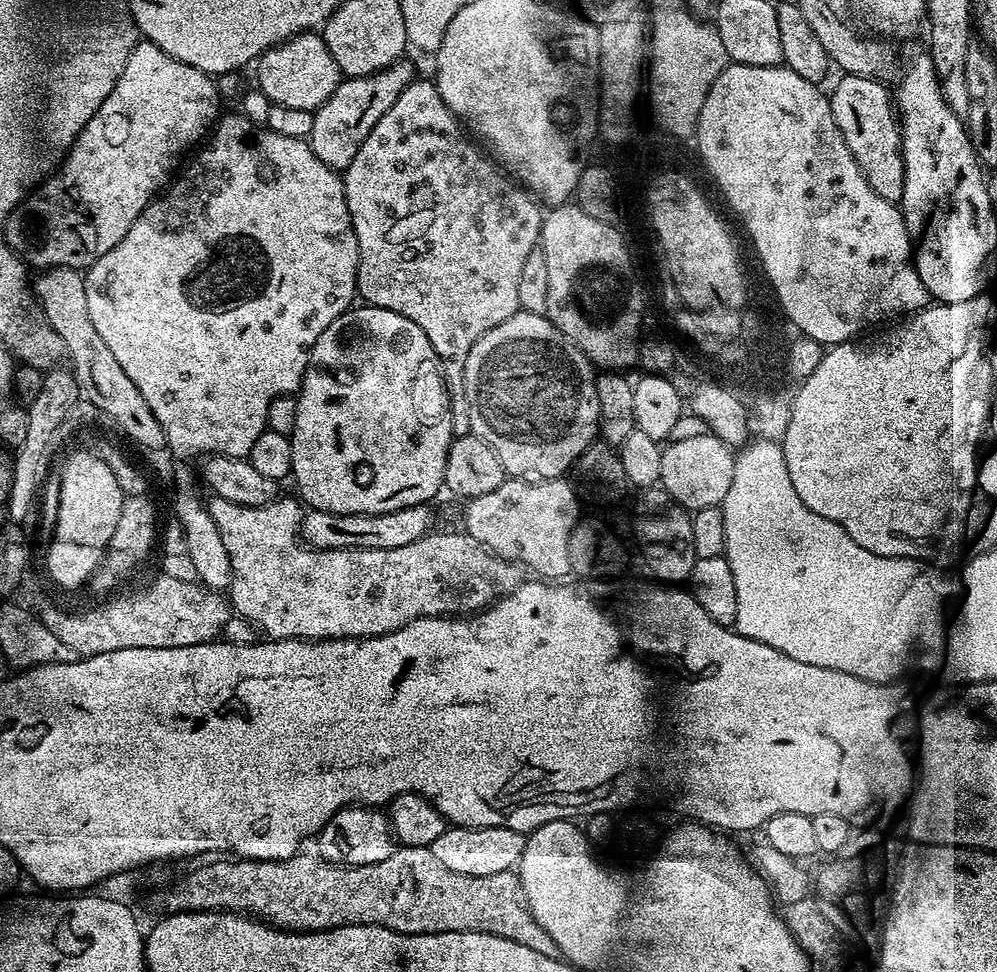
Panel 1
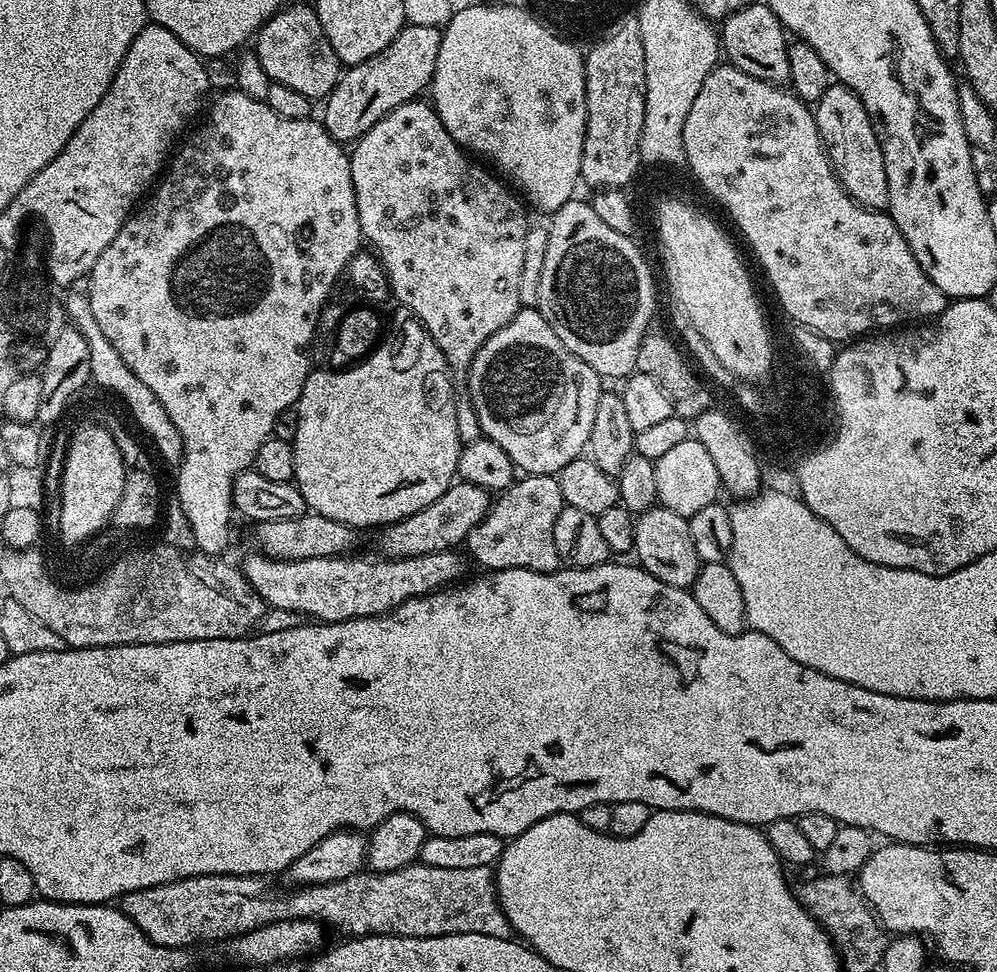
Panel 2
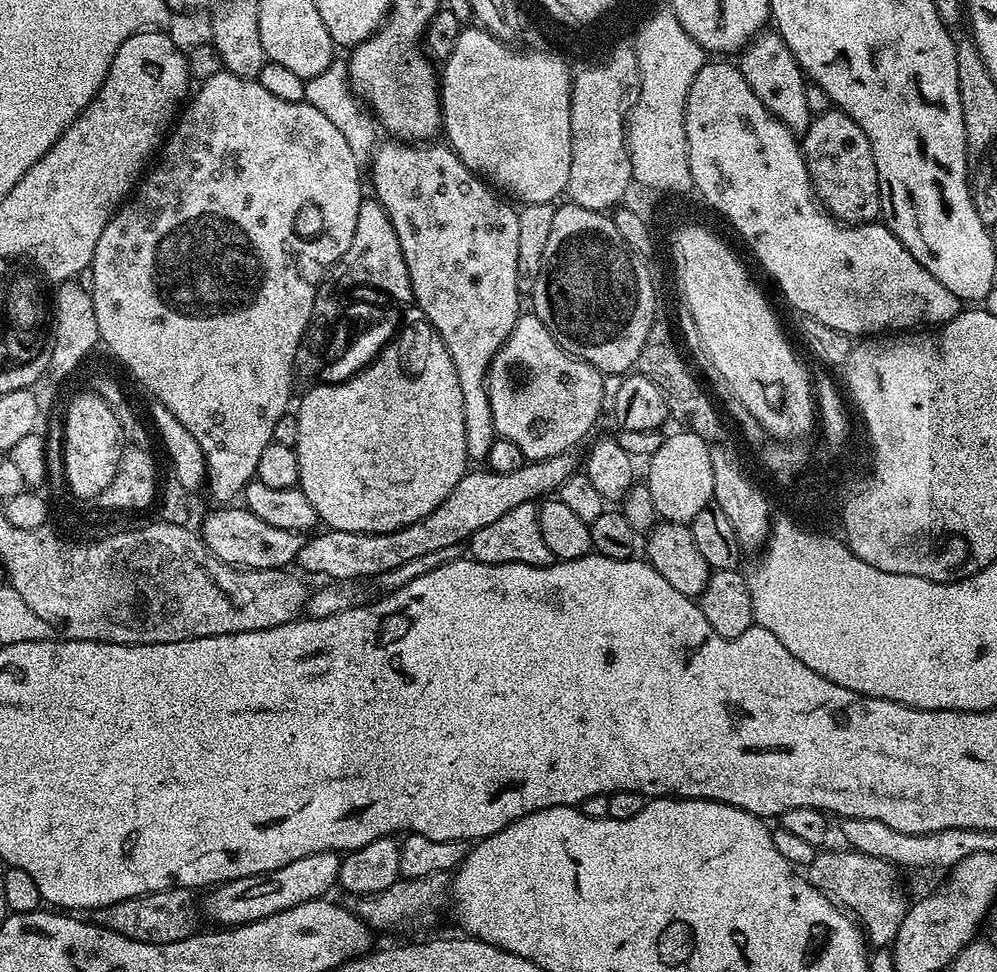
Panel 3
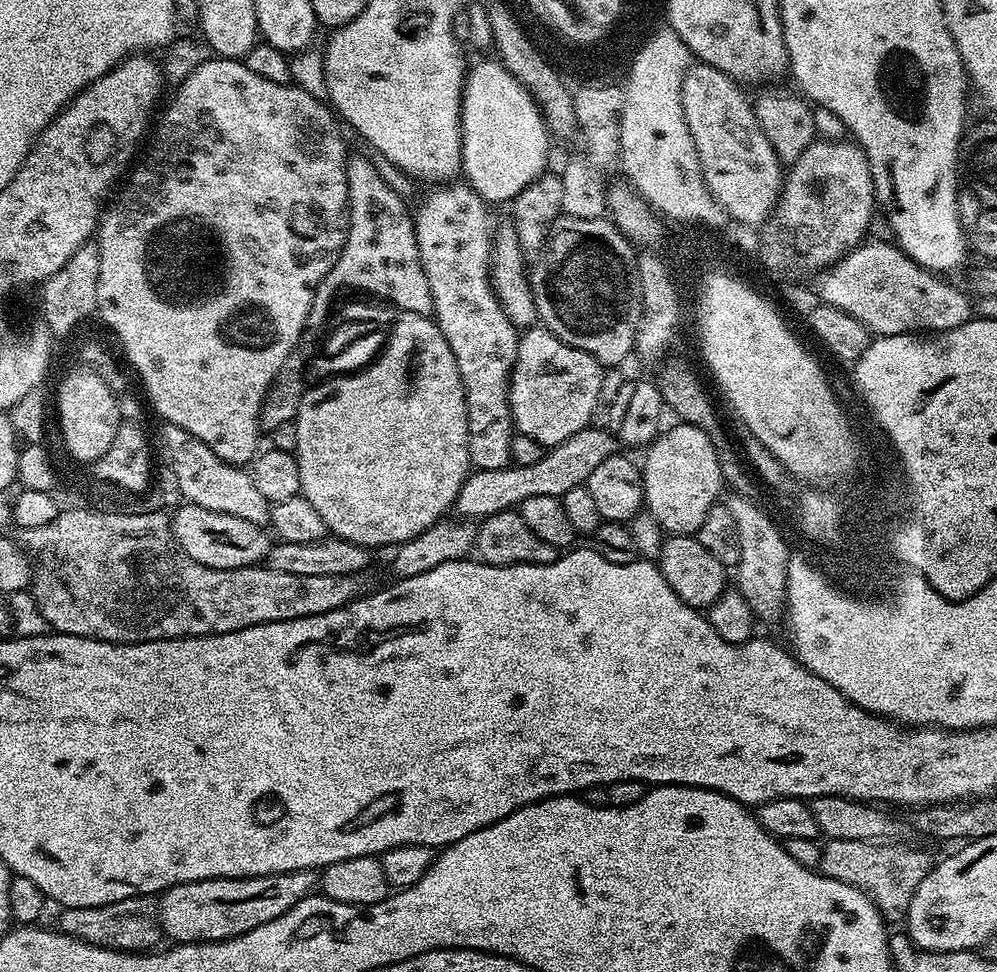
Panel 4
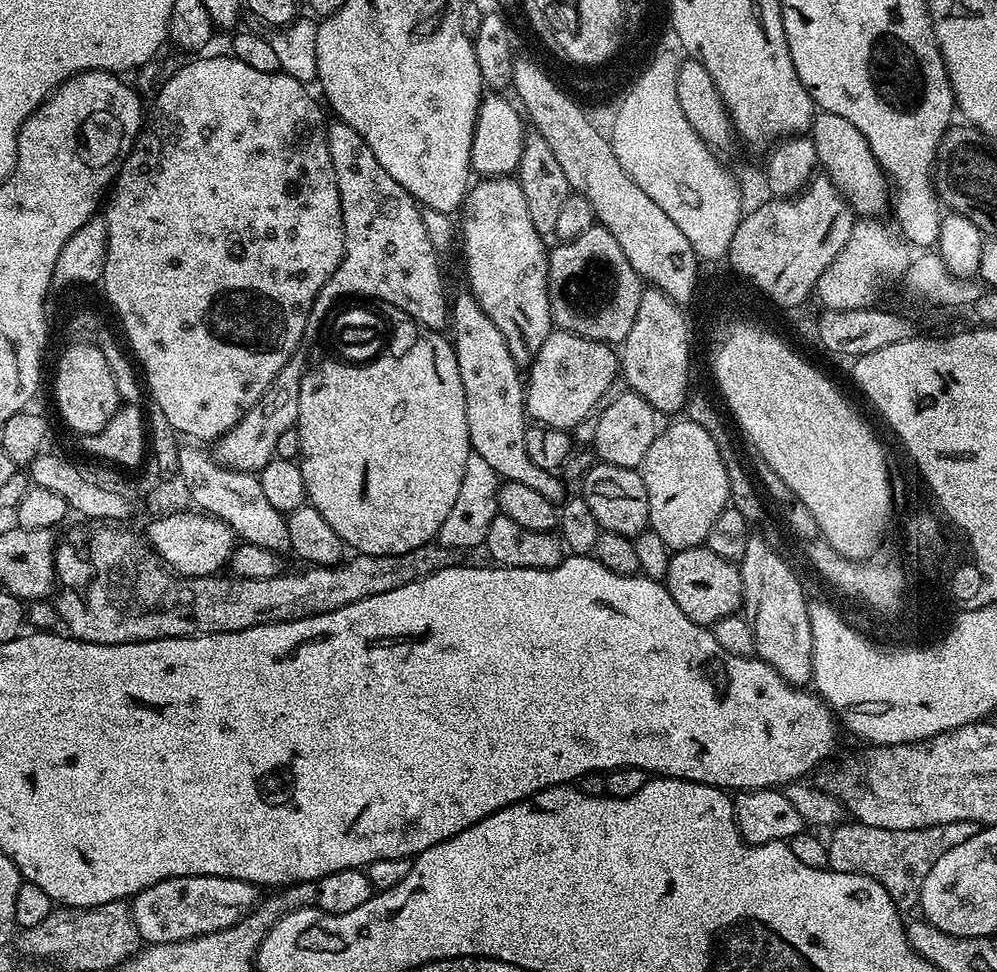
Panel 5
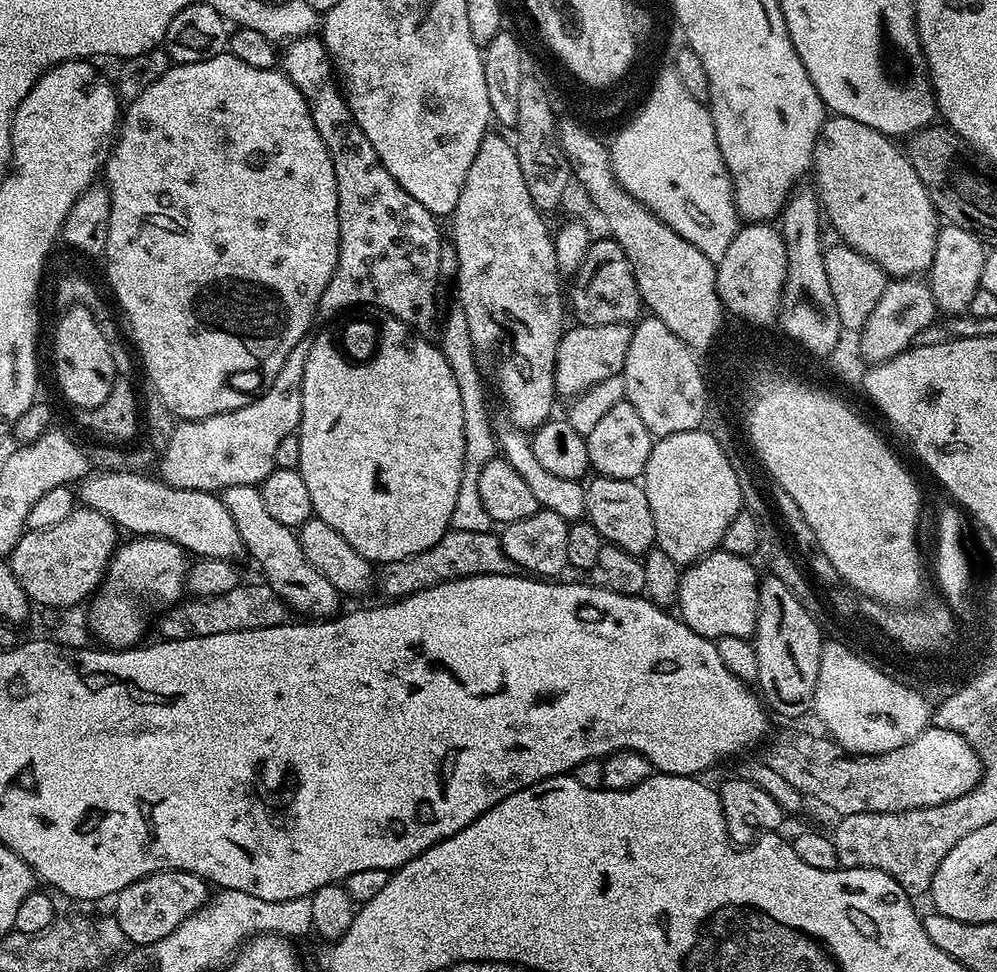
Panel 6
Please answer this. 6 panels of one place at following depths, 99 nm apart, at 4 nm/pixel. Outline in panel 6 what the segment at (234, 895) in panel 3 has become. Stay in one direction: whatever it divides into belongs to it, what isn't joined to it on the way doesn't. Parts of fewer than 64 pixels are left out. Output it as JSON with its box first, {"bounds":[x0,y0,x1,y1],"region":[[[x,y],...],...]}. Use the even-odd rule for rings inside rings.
{"bounds":[114,872,210,946],"region":[[[155,872],[138,882],[130,882],[130,886],[116,893],[114,915],[129,945],[147,946],[166,938],[170,930],[178,930],[178,926],[198,911],[209,897],[210,885],[200,876],[189,872]]]}

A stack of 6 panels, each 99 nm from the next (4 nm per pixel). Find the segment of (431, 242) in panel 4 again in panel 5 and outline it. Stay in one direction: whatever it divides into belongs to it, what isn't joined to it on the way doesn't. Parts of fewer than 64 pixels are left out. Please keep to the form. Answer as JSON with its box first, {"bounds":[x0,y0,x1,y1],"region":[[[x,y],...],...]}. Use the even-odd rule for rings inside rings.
{"bounds":[450,290,566,505],"region":[[[464,290],[457,300],[451,301],[450,332],[454,337],[458,370],[462,374],[466,394],[466,426],[471,451],[481,455],[501,481],[522,482],[522,486],[538,490],[542,498],[559,505],[566,496],[559,475],[542,470],[542,466],[534,466],[534,462],[530,462],[530,454],[526,454],[526,430],[529,425],[524,407],[526,384],[522,376],[520,380],[521,367],[514,362],[510,346],[506,338],[502,338],[502,330],[490,322],[486,310],[478,306],[471,291]]]}

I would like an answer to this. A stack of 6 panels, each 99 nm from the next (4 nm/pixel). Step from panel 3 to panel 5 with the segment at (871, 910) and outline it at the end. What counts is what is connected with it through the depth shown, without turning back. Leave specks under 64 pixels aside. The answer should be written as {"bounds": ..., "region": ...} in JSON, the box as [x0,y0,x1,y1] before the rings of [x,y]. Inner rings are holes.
{"bounds":[827,820,978,910],"region":[[[969,820],[922,830],[882,830],[859,822],[844,823],[837,823],[831,829],[832,837],[827,837],[828,868],[834,872],[853,872],[879,880],[886,894],[890,894],[901,910],[917,907],[922,882],[926,882],[926,874],[930,874],[930,866],[934,866],[946,850],[954,850],[954,846],[966,842],[966,838],[978,830],[977,825]]]}

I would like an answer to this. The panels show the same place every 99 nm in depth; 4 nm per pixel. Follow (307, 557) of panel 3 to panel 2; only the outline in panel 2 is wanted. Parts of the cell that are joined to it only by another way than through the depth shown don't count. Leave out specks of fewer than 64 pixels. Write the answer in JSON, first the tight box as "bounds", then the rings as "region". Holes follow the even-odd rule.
{"bounds":[376,482,490,560],"region":[[[454,482],[426,510],[418,510],[418,514],[410,514],[410,518],[402,518],[393,524],[385,524],[379,531],[376,544],[380,547],[379,555],[389,560],[414,558],[426,554],[438,554],[459,549],[467,541],[470,530],[482,522],[490,507],[490,493],[482,486],[474,486],[463,482]]]}

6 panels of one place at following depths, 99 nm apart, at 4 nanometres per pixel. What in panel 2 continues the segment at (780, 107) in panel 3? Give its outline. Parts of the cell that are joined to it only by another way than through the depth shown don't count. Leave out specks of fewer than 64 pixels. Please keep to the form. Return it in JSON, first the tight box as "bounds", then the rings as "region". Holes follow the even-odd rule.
{"bounds":[718,2,791,86],"region":[[[749,2],[745,8],[730,14],[719,25],[718,35],[723,55],[733,68],[742,70],[767,84],[784,86],[789,83],[791,78],[788,57],[790,40],[784,25],[763,2]]]}

